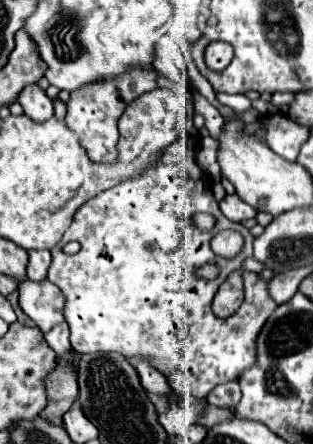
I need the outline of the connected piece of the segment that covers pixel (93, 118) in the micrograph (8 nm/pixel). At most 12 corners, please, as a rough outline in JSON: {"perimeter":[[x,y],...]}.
{"perimeter":[[144,68],[70,92],[68,126],[94,162],[118,158],[118,118],[178,84]]}

